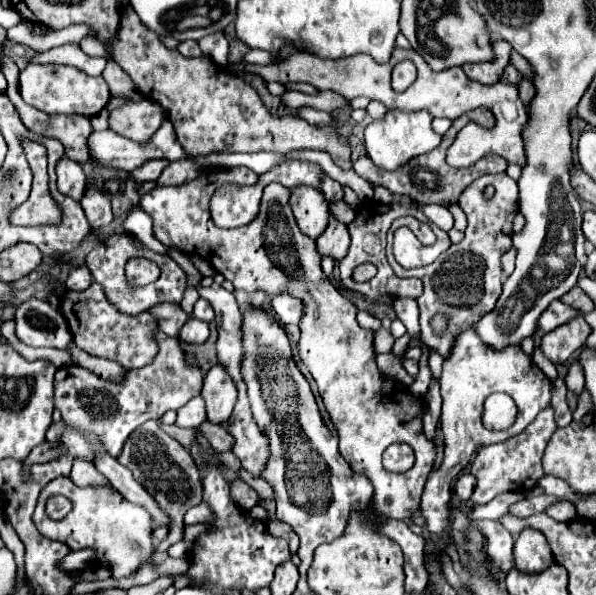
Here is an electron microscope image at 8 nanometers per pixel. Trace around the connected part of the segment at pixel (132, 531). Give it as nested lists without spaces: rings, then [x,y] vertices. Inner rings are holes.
[[[59,477],[41,491],[33,513],[33,523],[41,531],[41,535],[69,545],[71,551],[79,551],[85,547],[95,549],[97,563],[113,569],[115,579],[131,575],[141,565],[141,559],[153,555],[153,543],[151,543],[153,521],[149,513],[143,507],[125,501],[121,493],[107,487],[77,487],[69,477]],[[51,495],[65,495],[73,501],[71,513],[61,521],[53,521],[45,513],[45,503]]]

